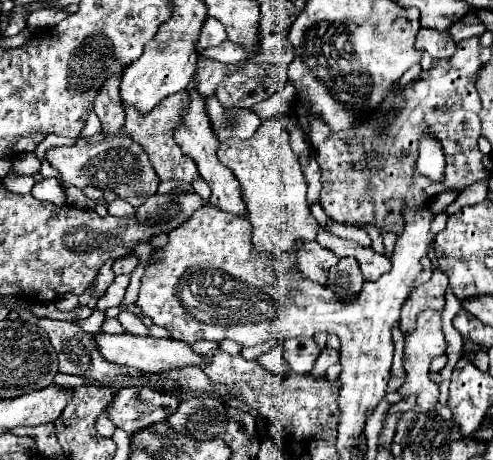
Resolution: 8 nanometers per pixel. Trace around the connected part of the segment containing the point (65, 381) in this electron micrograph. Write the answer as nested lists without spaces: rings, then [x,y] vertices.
[[[61,372],[56,374],[53,382],[68,387],[78,387],[86,384],[84,379],[82,379],[80,376],[62,374]]]

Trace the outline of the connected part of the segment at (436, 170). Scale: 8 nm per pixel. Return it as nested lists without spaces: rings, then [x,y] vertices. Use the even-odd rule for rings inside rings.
[[[424,136],[420,142],[420,156],[416,162],[416,170],[424,176],[428,176],[434,182],[442,182],[442,174],[444,174],[444,154],[442,154],[442,144],[438,144],[438,140]]]

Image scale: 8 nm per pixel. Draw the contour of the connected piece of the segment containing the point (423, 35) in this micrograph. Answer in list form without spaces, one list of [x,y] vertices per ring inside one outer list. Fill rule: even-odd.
[[[422,28],[416,38],[416,46],[432,54],[432,58],[450,58],[456,52],[456,42],[440,30]]]

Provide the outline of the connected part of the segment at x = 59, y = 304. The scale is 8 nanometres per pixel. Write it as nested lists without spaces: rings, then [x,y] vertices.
[[[65,294],[59,300],[55,302],[55,306],[58,310],[63,312],[69,312],[78,305],[78,296],[75,294]]]

